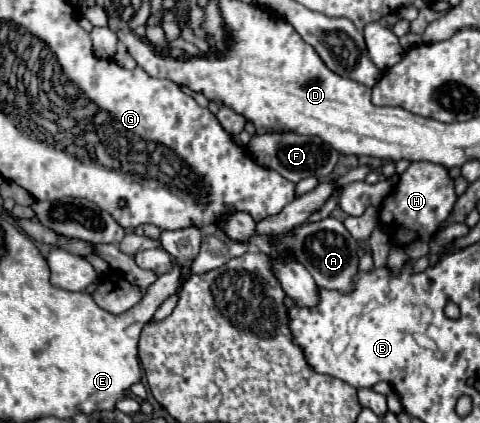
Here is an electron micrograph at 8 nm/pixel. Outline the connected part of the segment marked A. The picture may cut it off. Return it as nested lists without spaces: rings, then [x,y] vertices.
[[[330,216],[314,224],[302,224],[296,228],[296,234],[292,238],[284,240],[282,246],[290,246],[294,250],[296,258],[308,268],[318,286],[340,292],[352,290],[352,280],[358,272],[358,242],[350,236],[340,220]]]

